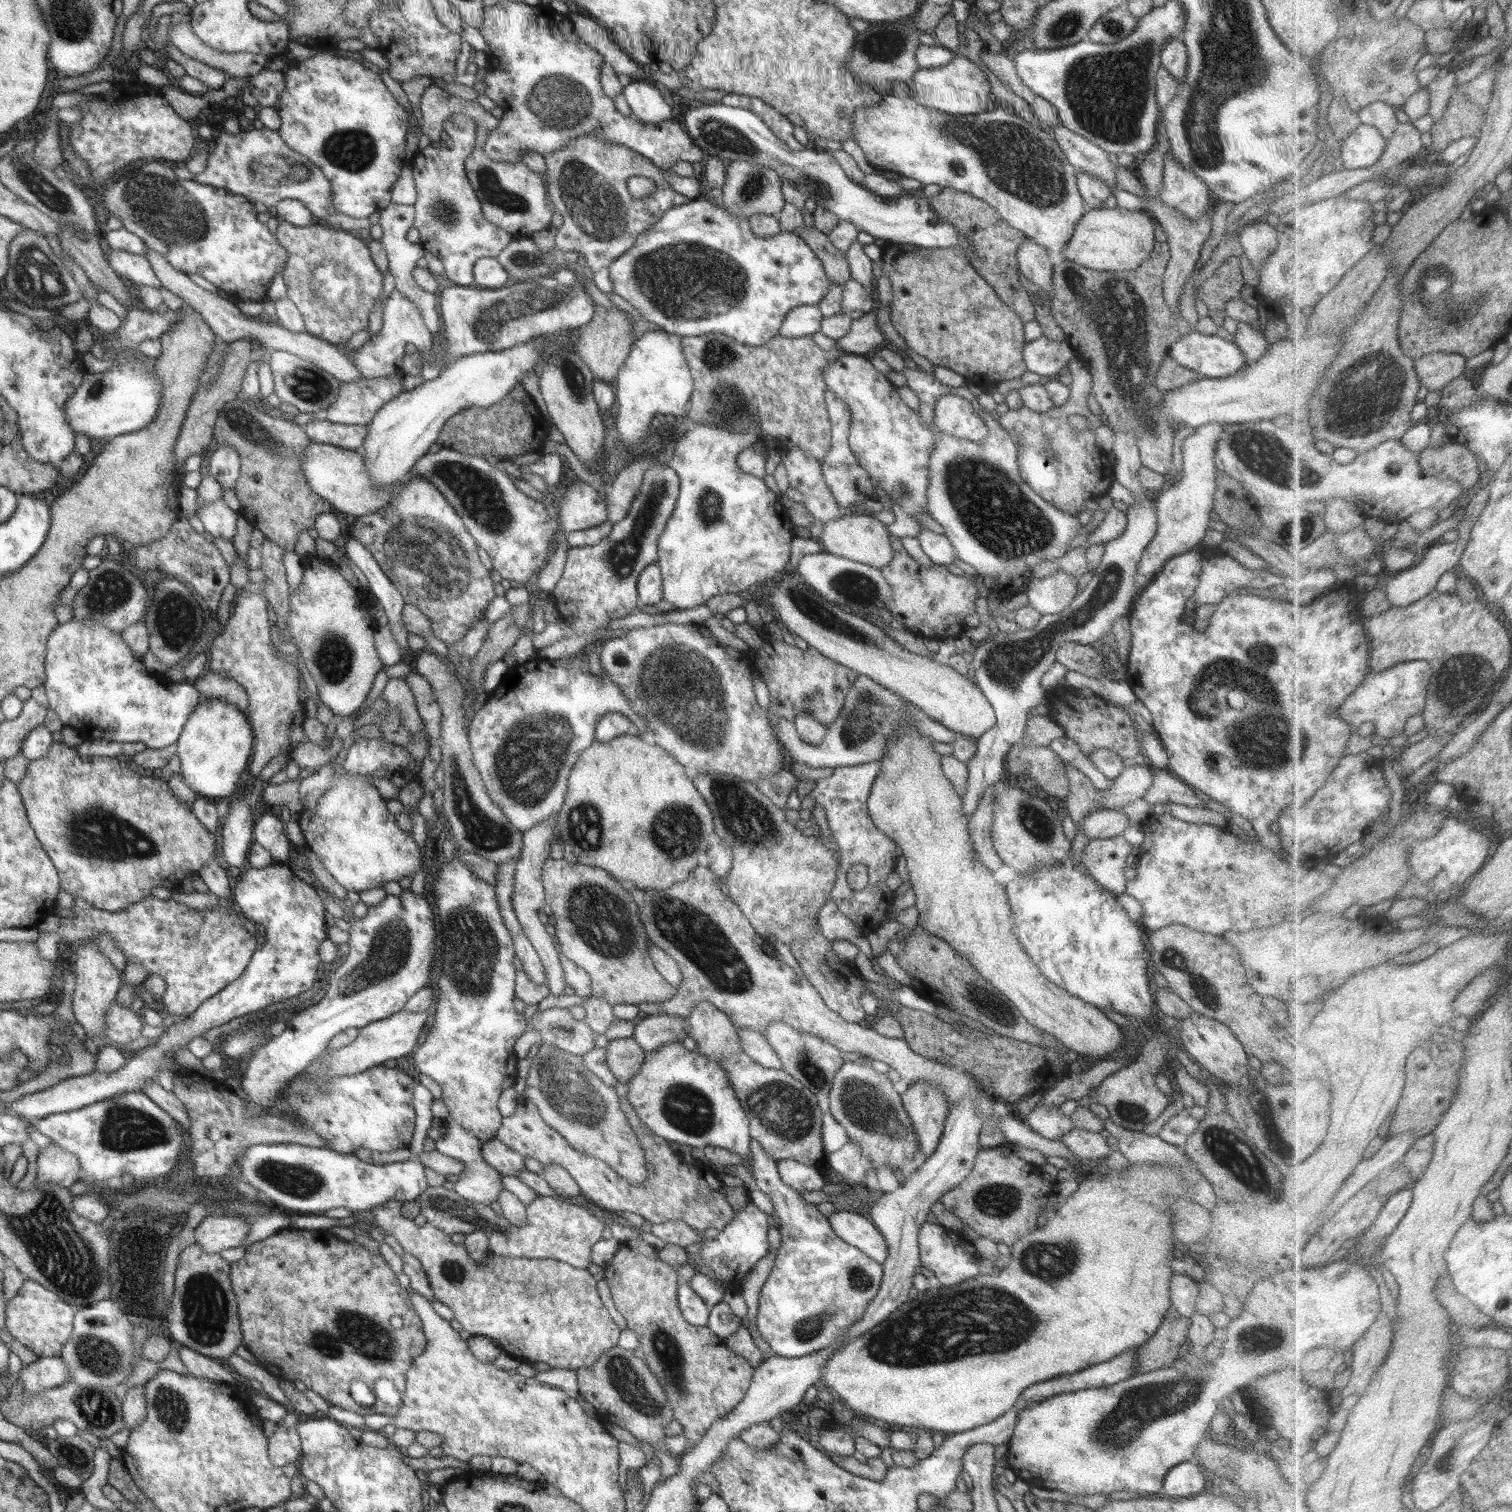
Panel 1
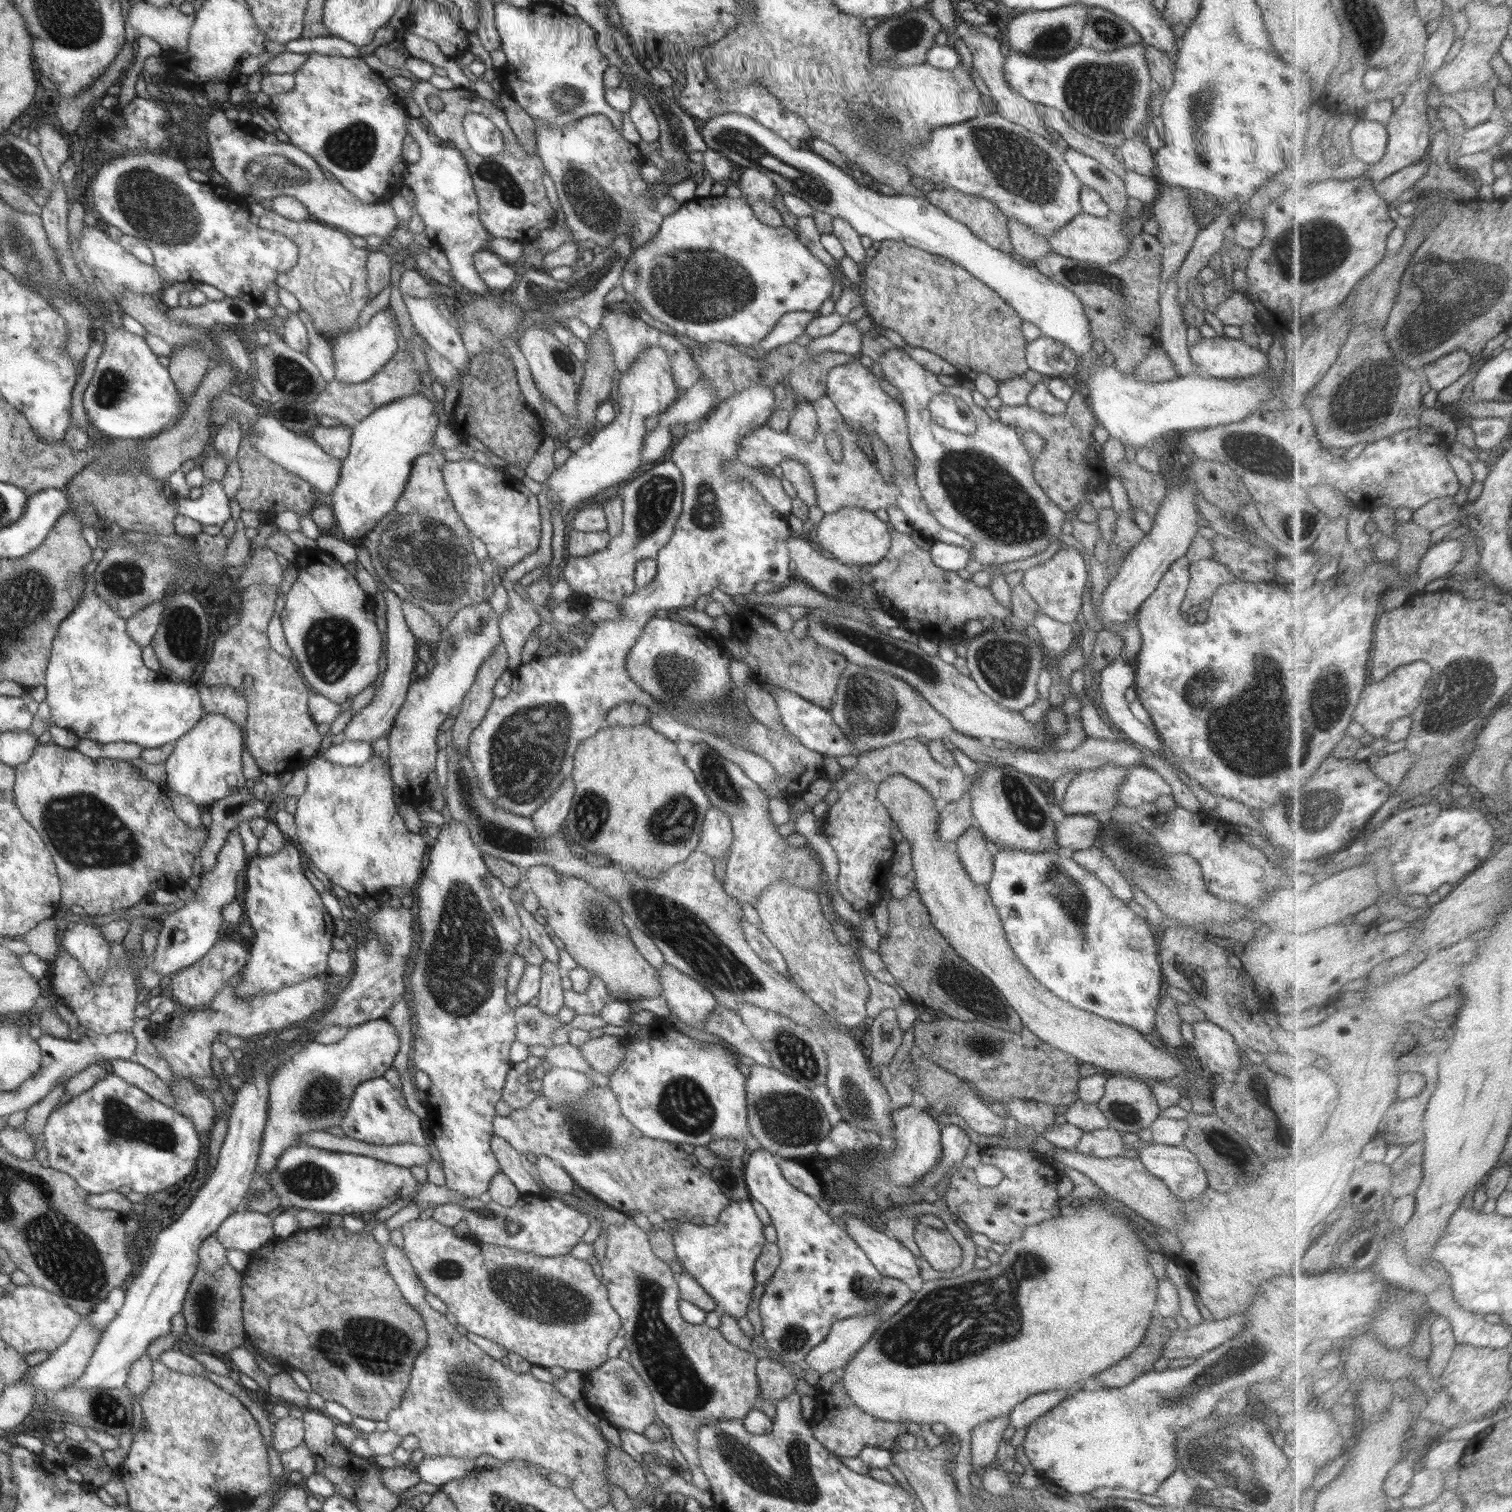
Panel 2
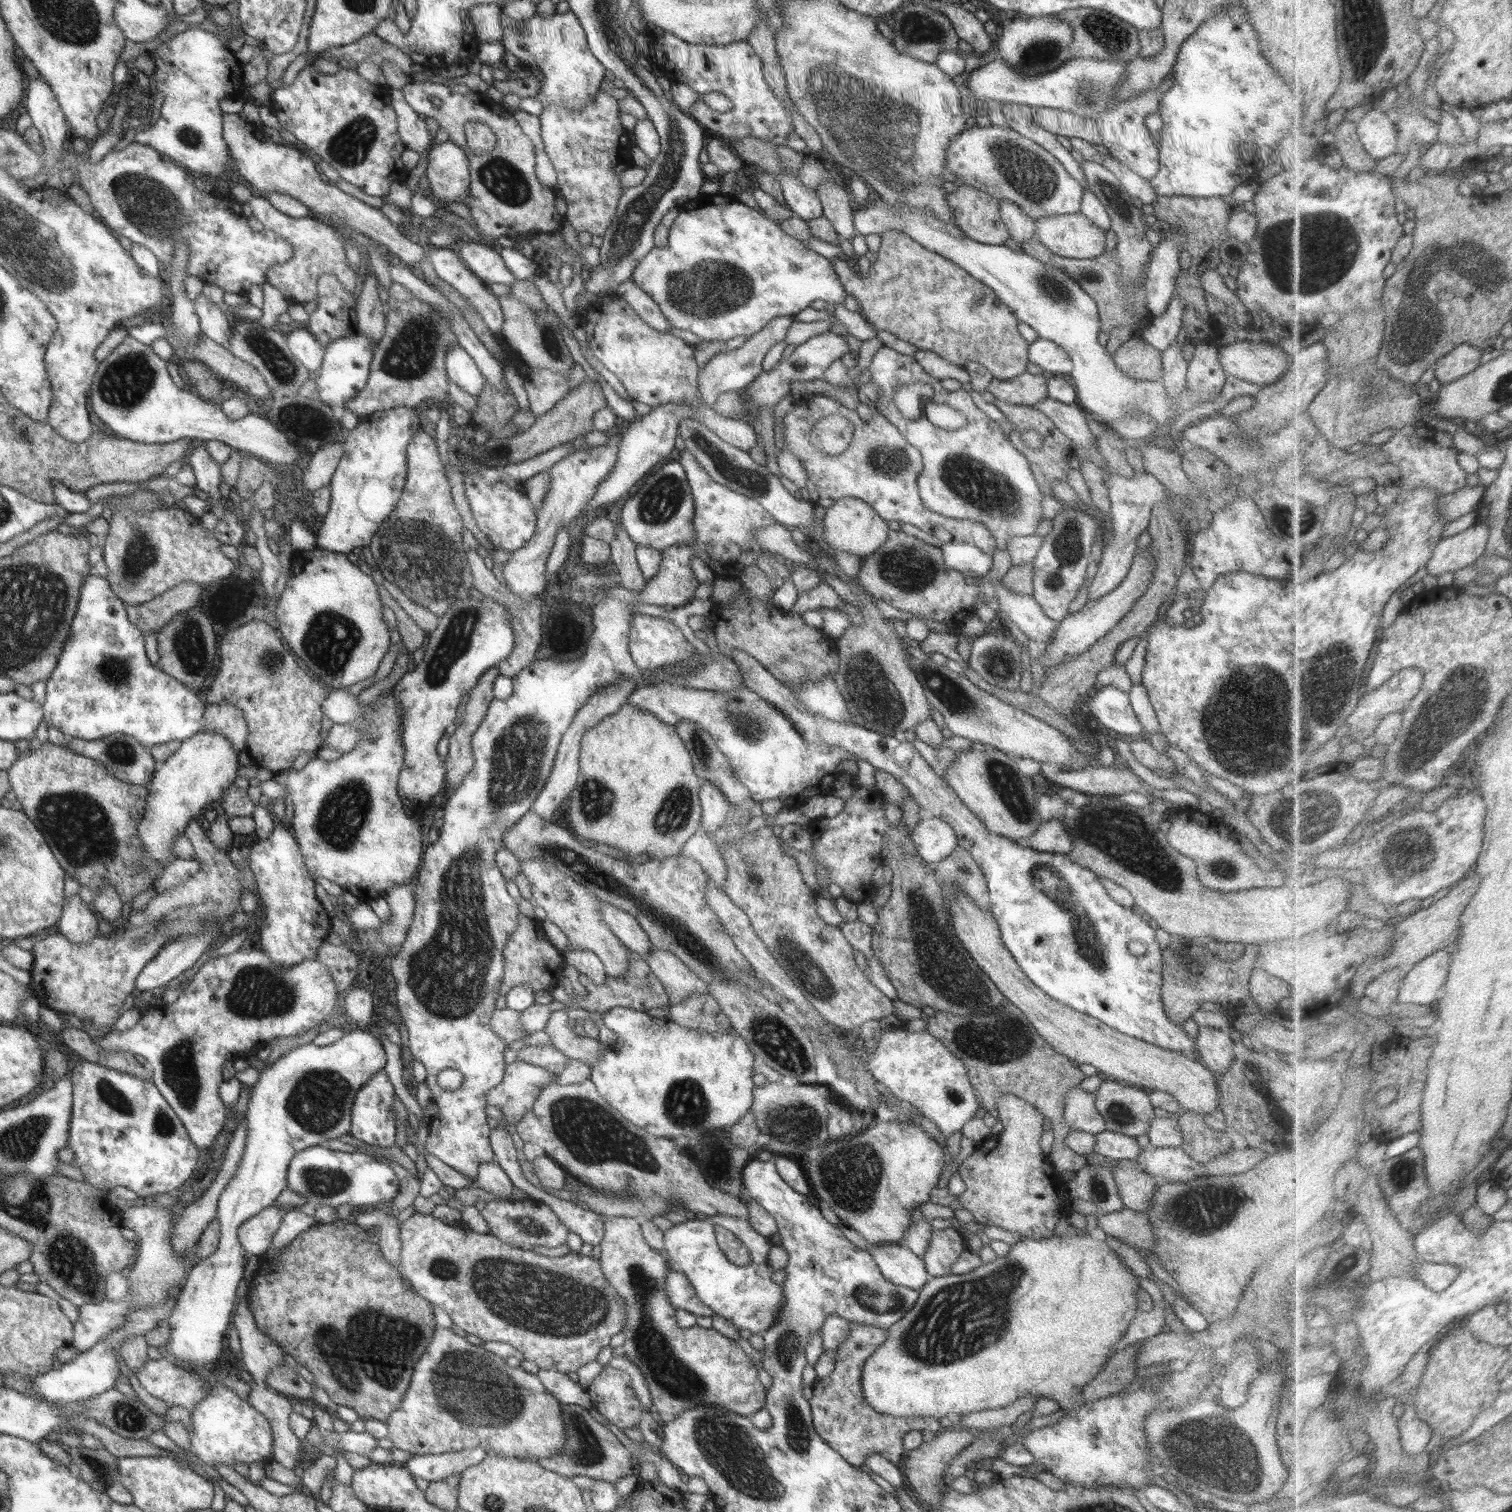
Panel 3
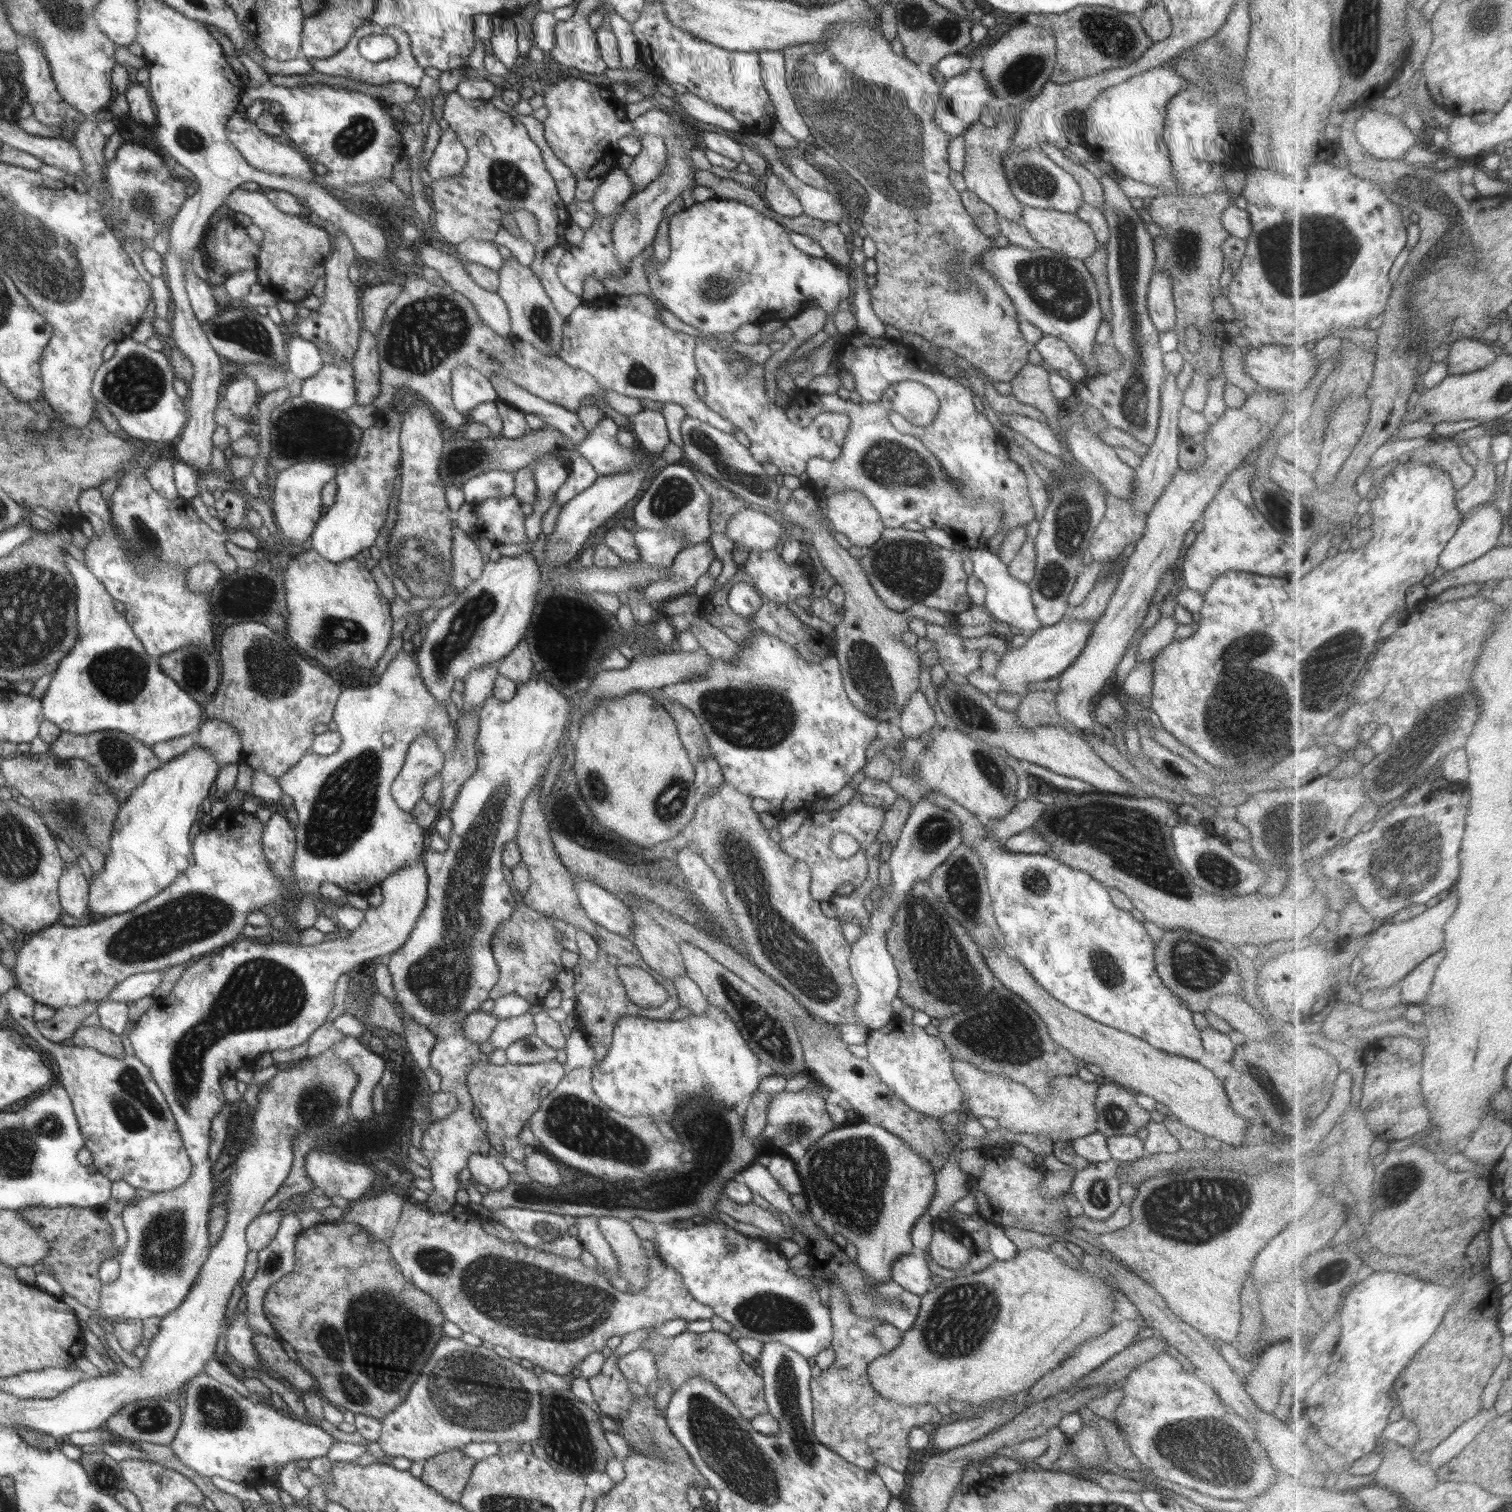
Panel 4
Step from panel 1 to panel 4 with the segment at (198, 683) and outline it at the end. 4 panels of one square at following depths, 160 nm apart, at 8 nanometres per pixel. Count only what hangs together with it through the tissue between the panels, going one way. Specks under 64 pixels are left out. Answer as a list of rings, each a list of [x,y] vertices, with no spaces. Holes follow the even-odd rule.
[[[205,717],[199,728],[201,743],[220,765],[237,764],[242,761],[242,743],[238,731],[227,722]]]

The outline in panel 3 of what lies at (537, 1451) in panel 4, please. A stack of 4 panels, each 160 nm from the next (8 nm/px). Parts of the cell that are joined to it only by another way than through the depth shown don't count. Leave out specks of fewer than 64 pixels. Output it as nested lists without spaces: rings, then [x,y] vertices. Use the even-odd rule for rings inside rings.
[[[560,1404],[560,1416],[564,1420],[564,1449],[552,1457],[538,1460],[538,1464],[560,1476],[589,1476],[594,1480],[618,1482],[624,1476],[639,1472],[639,1461],[621,1444],[620,1440],[606,1426],[596,1422],[590,1410],[576,1404]]]

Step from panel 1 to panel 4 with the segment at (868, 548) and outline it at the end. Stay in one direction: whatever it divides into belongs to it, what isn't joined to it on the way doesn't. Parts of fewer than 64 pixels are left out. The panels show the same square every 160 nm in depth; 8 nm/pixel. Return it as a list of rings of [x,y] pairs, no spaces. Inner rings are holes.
[[[846,490],[827,499],[826,516],[833,528],[844,534],[854,546],[860,546],[865,551],[880,540],[886,526],[880,513],[863,493]]]

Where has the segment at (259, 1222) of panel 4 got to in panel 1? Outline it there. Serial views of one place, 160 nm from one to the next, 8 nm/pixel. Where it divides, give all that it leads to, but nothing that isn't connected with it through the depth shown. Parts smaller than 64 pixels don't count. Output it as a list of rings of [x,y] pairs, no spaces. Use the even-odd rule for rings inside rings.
[[[207,1214],[194,1230],[196,1243],[208,1254],[236,1248],[245,1243],[250,1220],[224,1214]]]

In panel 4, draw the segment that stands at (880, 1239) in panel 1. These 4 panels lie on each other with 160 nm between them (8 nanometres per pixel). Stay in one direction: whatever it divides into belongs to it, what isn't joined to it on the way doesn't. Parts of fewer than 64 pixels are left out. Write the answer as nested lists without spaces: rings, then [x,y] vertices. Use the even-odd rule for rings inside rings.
[[[917,1253],[897,1258],[891,1266],[891,1278],[902,1288],[921,1297],[936,1283],[926,1259]]]

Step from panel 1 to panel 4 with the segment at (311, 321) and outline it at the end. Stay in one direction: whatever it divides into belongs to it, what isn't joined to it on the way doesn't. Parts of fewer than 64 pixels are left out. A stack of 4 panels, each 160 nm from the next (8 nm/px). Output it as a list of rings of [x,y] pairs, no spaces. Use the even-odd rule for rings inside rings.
[[[243,189],[232,191],[225,205],[233,211],[242,212],[252,219],[252,224],[264,232],[258,256],[257,282],[273,294],[276,299],[304,301],[314,288],[316,280],[326,273],[326,262],[333,250],[332,237],[324,228],[316,228],[314,224],[304,222],[298,215],[284,214],[266,195],[260,192],[246,192]]]

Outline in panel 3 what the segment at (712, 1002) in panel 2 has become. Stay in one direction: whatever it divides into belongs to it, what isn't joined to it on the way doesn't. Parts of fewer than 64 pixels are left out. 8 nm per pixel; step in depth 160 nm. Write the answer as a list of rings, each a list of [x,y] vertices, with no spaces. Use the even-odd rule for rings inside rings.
[[[653,949],[644,960],[652,974],[664,985],[670,1005],[680,1004],[693,994],[709,992],[706,983],[668,951]]]

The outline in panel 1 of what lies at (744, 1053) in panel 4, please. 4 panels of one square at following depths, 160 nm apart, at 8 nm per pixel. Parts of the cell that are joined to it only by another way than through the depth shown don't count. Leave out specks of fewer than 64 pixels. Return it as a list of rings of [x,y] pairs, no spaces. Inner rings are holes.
[[[682,1043],[662,1045],[652,1053],[644,1052],[644,1057],[639,1073],[630,1082],[626,1082],[628,1085],[626,1098],[632,1103],[638,1118],[648,1129],[670,1142],[687,1144],[695,1148],[708,1146],[725,1148],[740,1156],[743,1163],[750,1162],[752,1138],[749,1135],[748,1118],[730,1086],[726,1070],[696,1050],[687,1050]]]

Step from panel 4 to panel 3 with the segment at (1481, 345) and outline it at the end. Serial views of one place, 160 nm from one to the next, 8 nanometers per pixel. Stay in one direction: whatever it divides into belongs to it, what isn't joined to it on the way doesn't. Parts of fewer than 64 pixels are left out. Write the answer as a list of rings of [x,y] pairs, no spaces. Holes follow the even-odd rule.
[[[1472,344],[1460,345],[1447,357],[1441,358],[1436,364],[1436,377],[1444,386],[1460,380],[1463,376],[1474,372],[1482,364],[1484,348]]]

